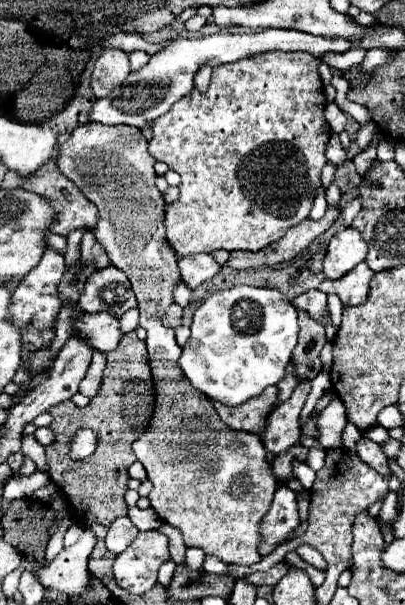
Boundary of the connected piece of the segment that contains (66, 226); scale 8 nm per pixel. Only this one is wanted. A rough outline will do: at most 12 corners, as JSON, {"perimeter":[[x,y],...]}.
{"perimeter":[[61,172],[21,178],[21,188],[49,198],[49,232],[97,222],[95,206]]}

